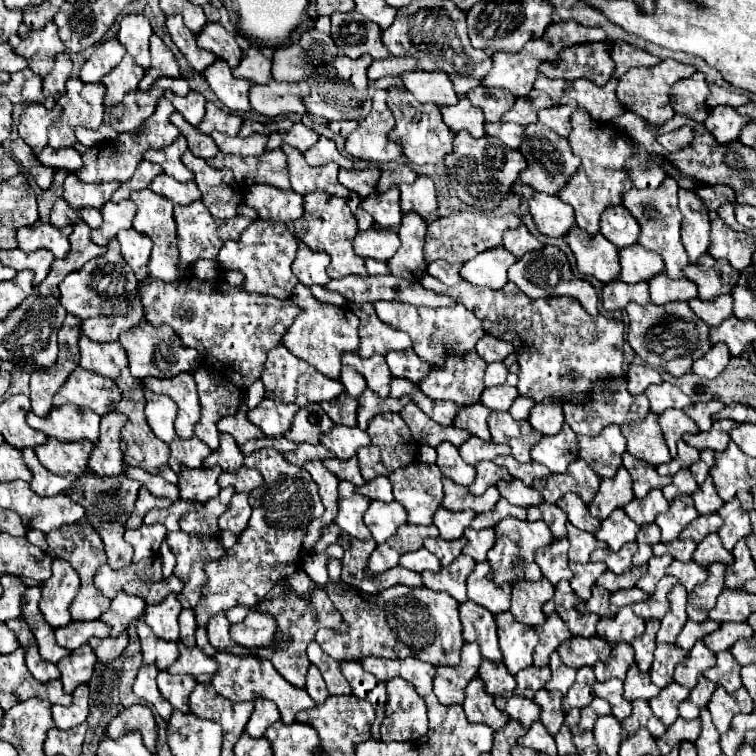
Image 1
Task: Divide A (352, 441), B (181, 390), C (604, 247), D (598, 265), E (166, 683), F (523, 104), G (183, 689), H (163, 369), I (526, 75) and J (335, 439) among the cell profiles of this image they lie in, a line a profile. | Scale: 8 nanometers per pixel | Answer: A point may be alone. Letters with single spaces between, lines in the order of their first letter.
A J
B
C D
E G
F
H
I

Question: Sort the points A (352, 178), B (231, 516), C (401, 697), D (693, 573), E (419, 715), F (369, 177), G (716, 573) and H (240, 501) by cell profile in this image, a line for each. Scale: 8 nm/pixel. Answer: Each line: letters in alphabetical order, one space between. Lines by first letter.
A F
B H
C E
D
G

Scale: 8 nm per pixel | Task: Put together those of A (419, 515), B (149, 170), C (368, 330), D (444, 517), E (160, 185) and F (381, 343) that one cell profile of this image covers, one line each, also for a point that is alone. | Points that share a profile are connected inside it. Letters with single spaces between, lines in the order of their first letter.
A
B
C F
D
E

